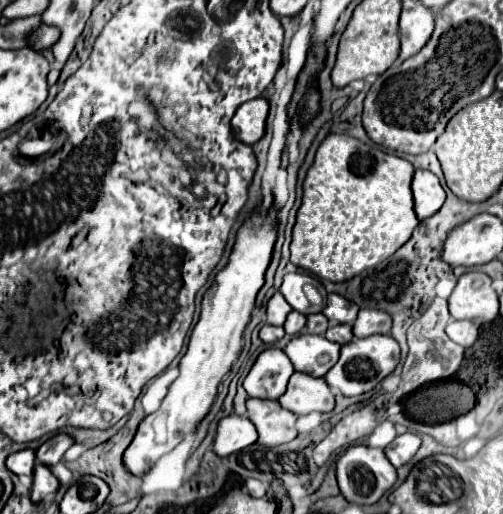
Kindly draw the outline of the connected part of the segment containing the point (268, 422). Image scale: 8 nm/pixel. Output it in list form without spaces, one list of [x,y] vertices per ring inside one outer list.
[[[248,398],[248,418],[258,430],[258,442],[264,446],[280,446],[296,438],[296,416],[282,408],[276,400]]]

